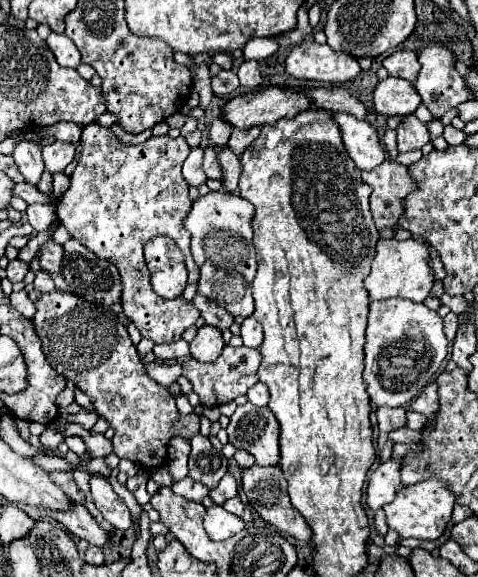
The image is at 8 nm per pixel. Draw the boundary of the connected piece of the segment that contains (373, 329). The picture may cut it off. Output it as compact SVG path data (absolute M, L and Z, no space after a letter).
M394 297L370 303L364 353L364 381L372 405L404 407L418 397L418 393L434 379L436 371L440 371L448 353L448 339L444 337L442 319L436 311L428 309L424 303Z

